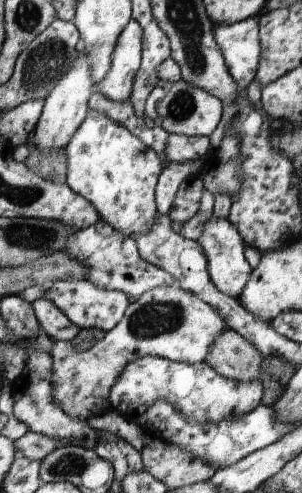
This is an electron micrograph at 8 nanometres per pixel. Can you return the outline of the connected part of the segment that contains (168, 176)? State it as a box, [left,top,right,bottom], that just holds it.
[156,156,209,214]

